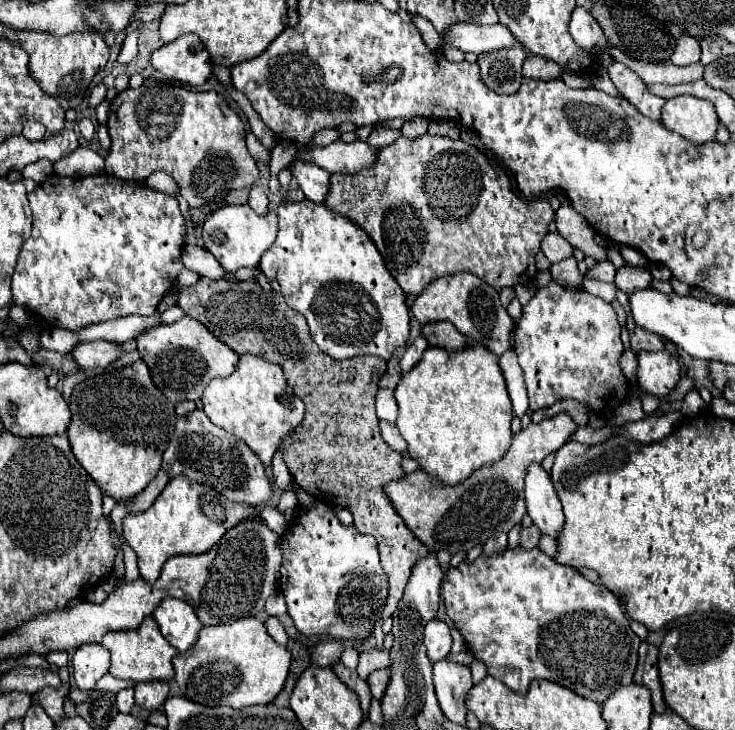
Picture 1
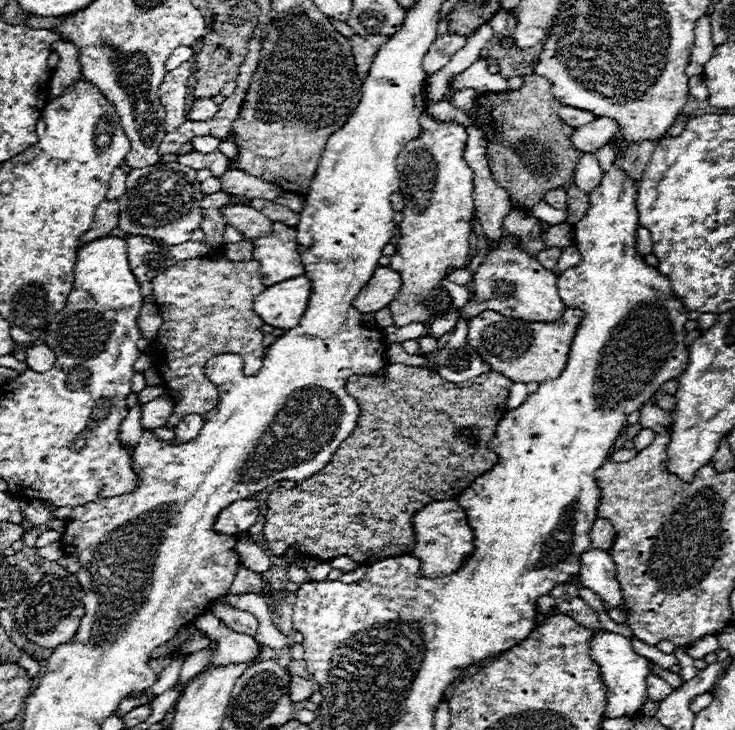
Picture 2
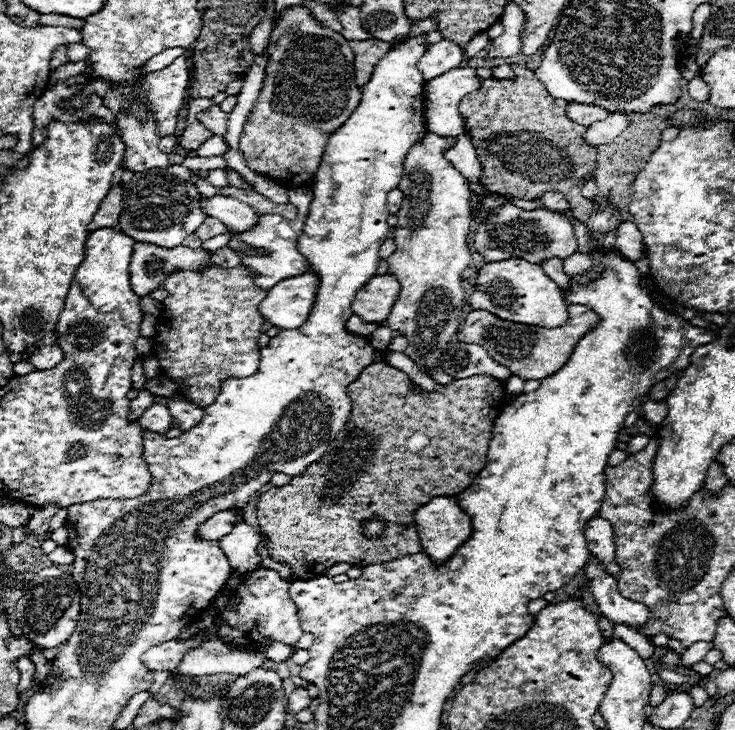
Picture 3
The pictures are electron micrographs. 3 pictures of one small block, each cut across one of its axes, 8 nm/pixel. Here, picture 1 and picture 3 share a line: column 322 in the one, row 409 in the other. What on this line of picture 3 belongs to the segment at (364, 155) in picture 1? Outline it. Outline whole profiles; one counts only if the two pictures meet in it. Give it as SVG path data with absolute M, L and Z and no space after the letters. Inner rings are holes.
M154 402L154 404L142 414L140 426L142 426L144 430L152 430L152 432L164 434L166 430L170 430L172 420L174 420L174 418L172 418L168 406L162 404L162 402Z

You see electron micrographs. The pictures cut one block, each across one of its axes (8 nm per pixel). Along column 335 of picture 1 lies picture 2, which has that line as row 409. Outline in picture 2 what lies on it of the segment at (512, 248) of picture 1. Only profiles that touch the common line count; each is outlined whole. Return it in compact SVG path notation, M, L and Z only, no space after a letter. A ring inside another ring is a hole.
M210 256L174 264L152 280L156 306L164 320L160 336L154 340L156 352L152 356L174 400L174 414L166 428L174 428L186 414L206 414L218 404L218 386L206 382L202 374L204 364L212 356L238 354L244 360L244 374L260 370L264 358L264 322L252 310L254 298L266 288L260 278L260 264L256 260L228 262L220 256Z

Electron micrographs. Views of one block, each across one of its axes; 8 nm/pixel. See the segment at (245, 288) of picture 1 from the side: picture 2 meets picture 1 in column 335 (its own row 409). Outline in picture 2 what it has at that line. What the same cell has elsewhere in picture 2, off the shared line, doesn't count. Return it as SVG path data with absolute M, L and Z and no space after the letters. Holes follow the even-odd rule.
M388 364L386 376L356 374L348 378L346 390L360 408L358 426L318 474L298 482L292 490L276 488L268 494L268 512L262 530L268 550L274 556L284 556L294 546L306 558L330 562L332 558L348 556L362 566L410 554L414 550L414 514L430 502L458 498L478 476L496 464L496 454L488 448L488 442L496 436L496 426L506 414L510 386L512 380L498 372L484 372L464 384L452 384L440 378L436 370L406 364ZM464 428L478 430L476 442L458 436Z

